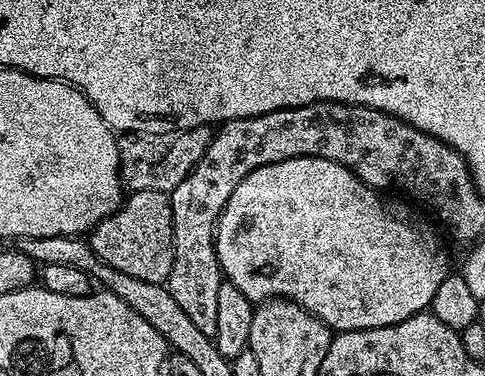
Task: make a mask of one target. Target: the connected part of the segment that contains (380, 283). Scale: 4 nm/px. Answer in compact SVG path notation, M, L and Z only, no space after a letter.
M292 157L291 159L265 164L244 177L242 183L232 192L227 207L217 224L217 258L221 264L224 280L231 282L247 299L254 303L270 301L272 297L286 297L289 301L299 303L311 315L315 315L322 323L334 331L346 333L356 329L374 329L387 327L395 323L403 323L416 313L426 312L435 299L435 291L439 291L439 283L450 272L449 257L437 238L437 233L412 209L412 204L404 205L401 201L392 201L392 196L382 195L378 190L365 185L349 168L334 160L318 157Z

